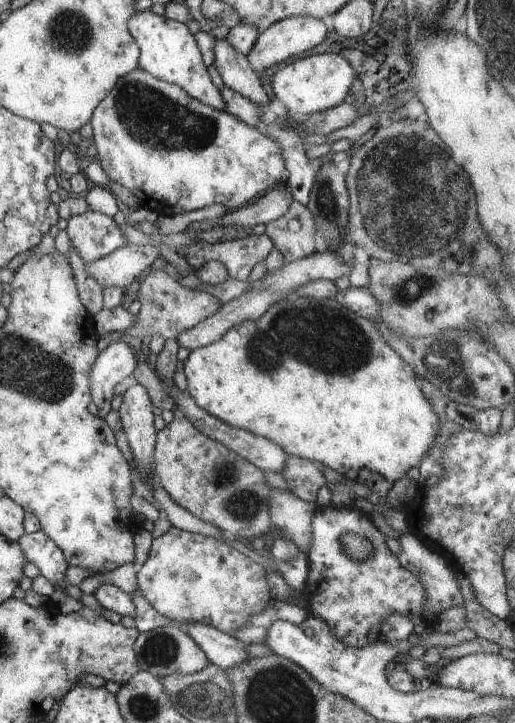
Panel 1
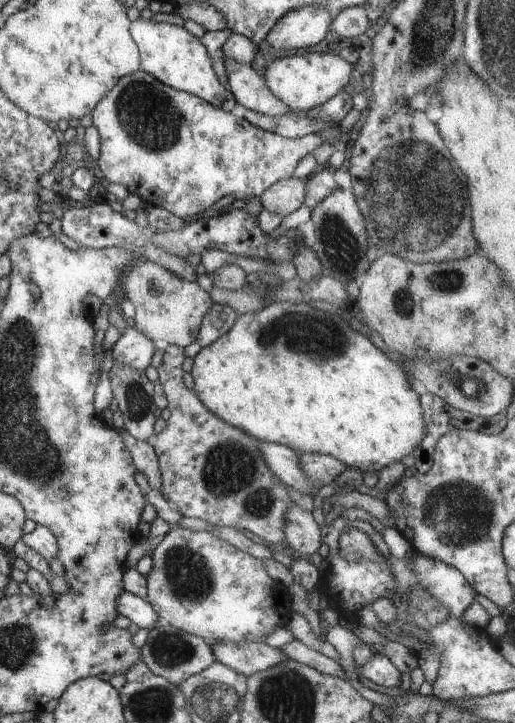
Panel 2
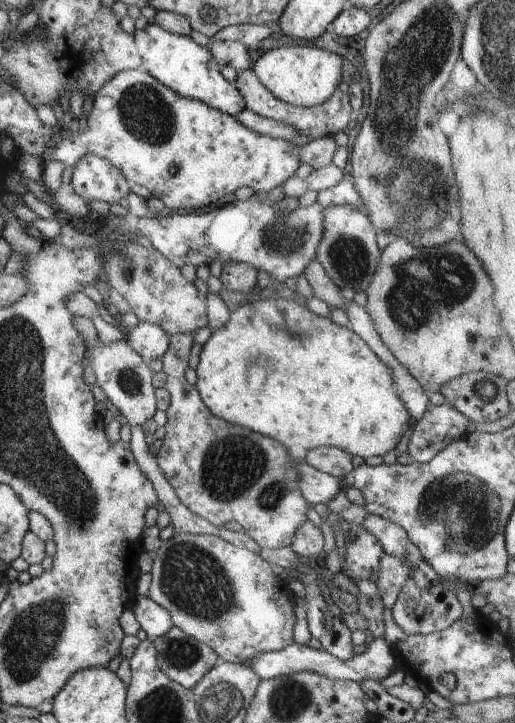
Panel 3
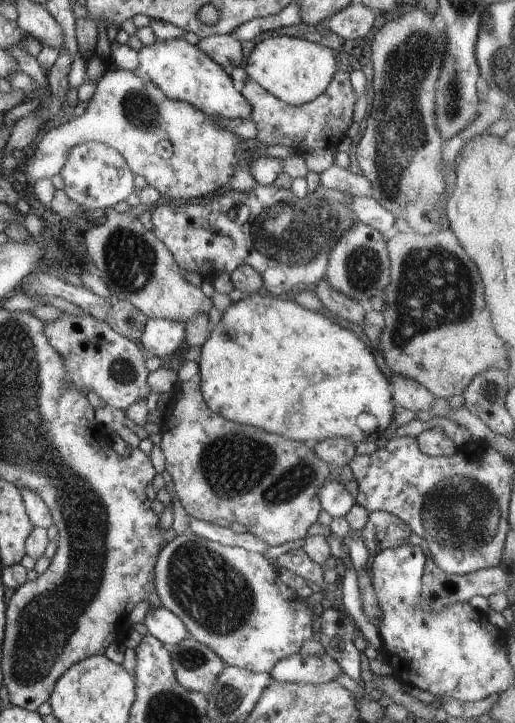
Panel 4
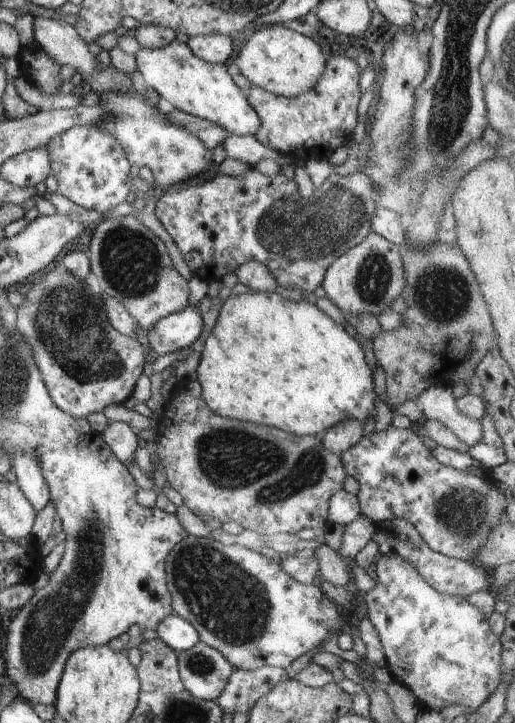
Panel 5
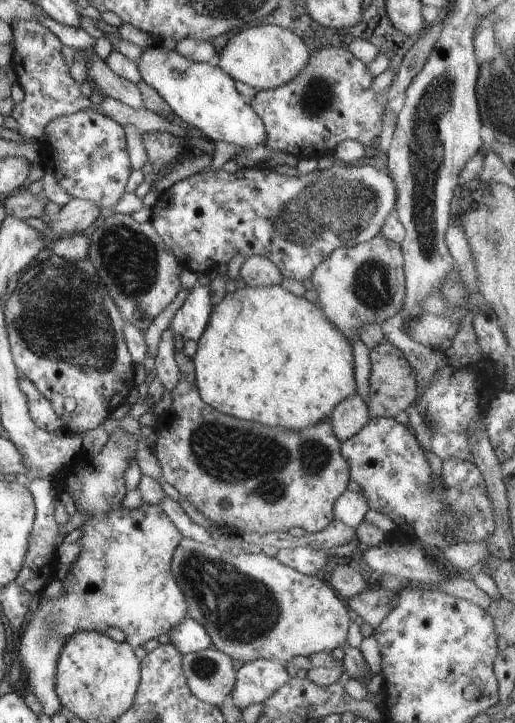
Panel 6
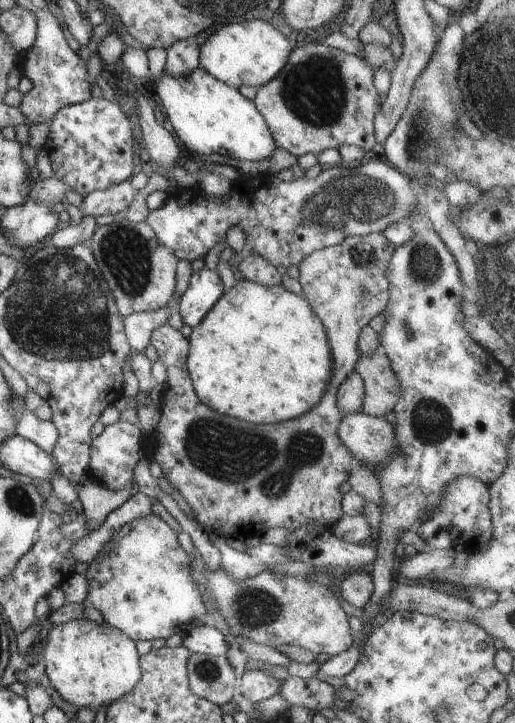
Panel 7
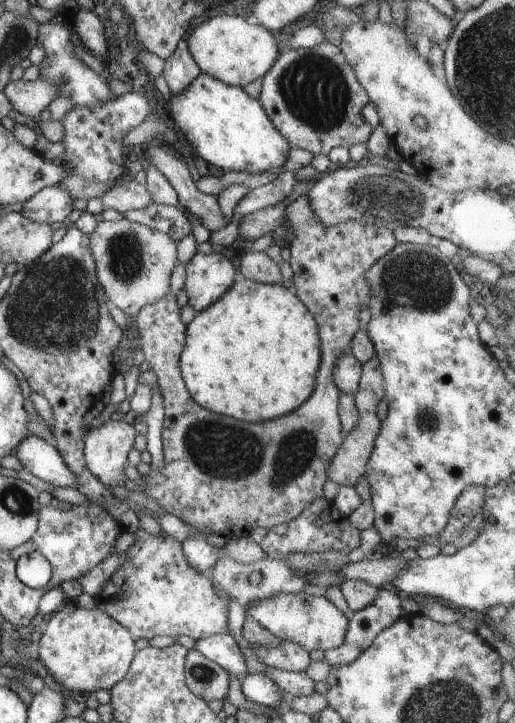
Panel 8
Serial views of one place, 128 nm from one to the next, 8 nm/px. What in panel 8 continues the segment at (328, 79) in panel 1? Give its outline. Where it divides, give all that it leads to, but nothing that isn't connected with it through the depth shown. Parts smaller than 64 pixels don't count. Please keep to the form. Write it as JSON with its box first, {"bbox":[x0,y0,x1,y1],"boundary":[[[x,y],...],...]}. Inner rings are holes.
{"bbox":[185,14,281,88],"boundary":[[[220,14],[216,18],[210,18],[196,26],[185,39],[188,42],[188,50],[202,73],[209,74],[212,78],[221,80],[224,84],[238,88],[244,88],[258,78],[263,79],[281,53],[274,35],[266,26],[262,26],[262,24],[253,20],[246,21],[246,19],[235,14]]]}

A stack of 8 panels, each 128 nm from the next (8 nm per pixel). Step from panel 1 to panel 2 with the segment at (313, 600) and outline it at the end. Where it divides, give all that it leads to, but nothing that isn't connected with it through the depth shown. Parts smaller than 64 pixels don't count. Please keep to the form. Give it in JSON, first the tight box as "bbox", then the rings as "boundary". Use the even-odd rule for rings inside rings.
{"bbox":[316,516,398,624],"boundary":[[[339,516],[332,524],[325,524],[324,528],[320,528],[322,531],[322,544],[328,547],[328,554],[321,557],[328,561],[328,568],[325,569],[326,573],[322,574],[316,589],[322,596],[330,599],[330,606],[336,609],[340,618],[346,621],[350,620],[350,622],[358,622],[358,624],[365,624],[372,604],[379,598],[389,598],[392,600],[392,596],[396,594],[398,586],[396,586],[396,580],[394,580],[390,568],[383,561],[380,563],[368,562],[368,560],[348,562],[346,558],[340,556],[340,550],[338,550],[339,532],[348,530],[348,528],[356,528],[366,532],[370,536],[374,548],[378,548],[381,552],[383,560],[390,560],[392,558],[388,544],[384,542],[382,534],[376,531],[368,521],[359,521],[358,519],[354,520]]]}

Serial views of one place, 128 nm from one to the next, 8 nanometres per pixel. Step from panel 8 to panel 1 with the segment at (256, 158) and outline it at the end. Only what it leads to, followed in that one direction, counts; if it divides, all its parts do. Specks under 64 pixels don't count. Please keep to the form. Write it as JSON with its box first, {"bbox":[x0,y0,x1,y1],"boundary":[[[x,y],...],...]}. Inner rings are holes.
{"bbox":[127,9,226,111],"boundary":[[[149,9],[135,12],[130,17],[127,27],[140,49],[139,67],[142,70],[152,74],[158,80],[180,86],[182,90],[186,91],[186,94],[202,104],[222,111],[222,108],[226,106],[222,102],[222,94],[214,86],[208,74],[208,67],[202,60],[202,52],[200,52],[196,39],[186,24],[164,15],[157,15]]]}

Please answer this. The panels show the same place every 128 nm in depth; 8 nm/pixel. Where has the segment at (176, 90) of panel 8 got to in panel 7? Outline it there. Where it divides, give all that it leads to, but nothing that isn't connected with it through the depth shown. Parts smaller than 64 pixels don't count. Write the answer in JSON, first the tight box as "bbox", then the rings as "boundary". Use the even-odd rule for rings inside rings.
{"bbox":[163,40,200,77],"boundary":[[[186,40],[175,42],[166,50],[167,58],[163,72],[183,77],[200,66],[200,45]]]}

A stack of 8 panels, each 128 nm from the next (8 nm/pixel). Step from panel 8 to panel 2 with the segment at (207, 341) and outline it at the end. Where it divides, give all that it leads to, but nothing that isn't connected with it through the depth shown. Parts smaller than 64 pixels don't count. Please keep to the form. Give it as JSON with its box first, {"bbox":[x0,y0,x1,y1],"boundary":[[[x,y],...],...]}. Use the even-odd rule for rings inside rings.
{"bbox":[190,302,424,474],"boundary":[[[272,302],[267,304],[262,310],[238,315],[238,320],[234,326],[213,342],[210,346],[201,348],[194,356],[194,364],[190,374],[194,379],[194,392],[199,396],[200,402],[213,412],[219,419],[235,426],[245,433],[252,435],[259,441],[278,443],[293,448],[298,455],[301,453],[314,453],[336,458],[350,468],[360,470],[363,474],[374,472],[379,473],[382,468],[400,462],[402,458],[412,454],[416,446],[424,438],[424,410],[420,402],[419,394],[412,388],[410,378],[407,378],[405,370],[396,362],[392,361],[387,353],[378,349],[369,338],[359,330],[353,328],[352,324],[338,314],[324,312],[316,309],[308,303]],[[306,336],[320,336],[318,348],[308,346]]]}

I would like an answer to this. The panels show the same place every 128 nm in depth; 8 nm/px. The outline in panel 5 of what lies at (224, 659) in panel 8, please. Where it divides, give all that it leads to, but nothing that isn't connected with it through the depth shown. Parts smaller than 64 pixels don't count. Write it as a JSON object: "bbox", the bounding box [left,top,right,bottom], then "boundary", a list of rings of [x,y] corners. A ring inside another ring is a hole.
{"bbox":[155,613,201,652],"boundary":[[[176,613],[160,622],[155,631],[158,639],[177,652],[188,650],[201,641],[197,628]]]}

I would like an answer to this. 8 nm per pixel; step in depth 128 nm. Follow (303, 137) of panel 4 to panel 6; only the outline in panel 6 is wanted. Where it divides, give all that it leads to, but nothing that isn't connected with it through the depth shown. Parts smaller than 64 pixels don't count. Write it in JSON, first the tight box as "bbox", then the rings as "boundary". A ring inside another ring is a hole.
{"bbox":[250,14,442,160],"boundary":[[[430,14],[430,18],[434,18],[436,21],[422,38],[412,42],[411,47],[406,51],[406,56],[404,56],[398,72],[393,76],[390,86],[383,91],[374,92],[372,90],[373,78],[370,78],[368,66],[362,60],[358,60],[346,47],[314,50],[308,58],[306,66],[288,84],[270,90],[257,91],[256,96],[250,99],[250,103],[252,110],[264,123],[266,129],[265,146],[268,149],[272,148],[274,151],[292,154],[299,160],[305,158],[316,158],[318,160],[325,156],[332,156],[335,146],[338,146],[344,140],[356,140],[364,147],[375,146],[382,130],[382,116],[386,111],[389,111],[388,102],[398,94],[404,94],[405,89],[410,86],[414,77],[426,64],[440,32],[442,32],[442,21],[438,22],[440,14]]]}

